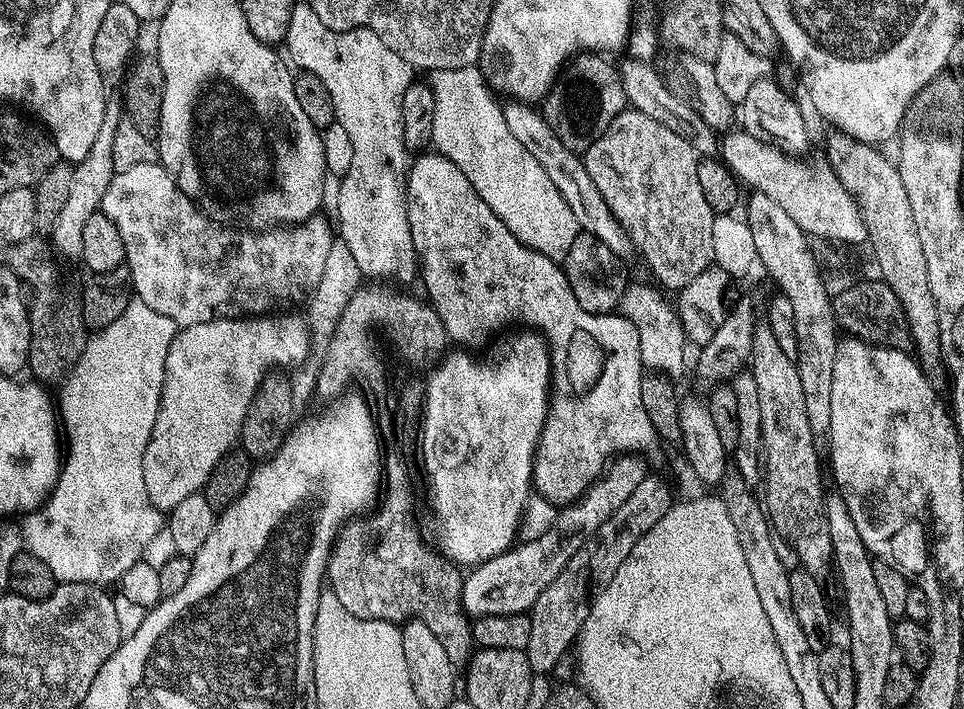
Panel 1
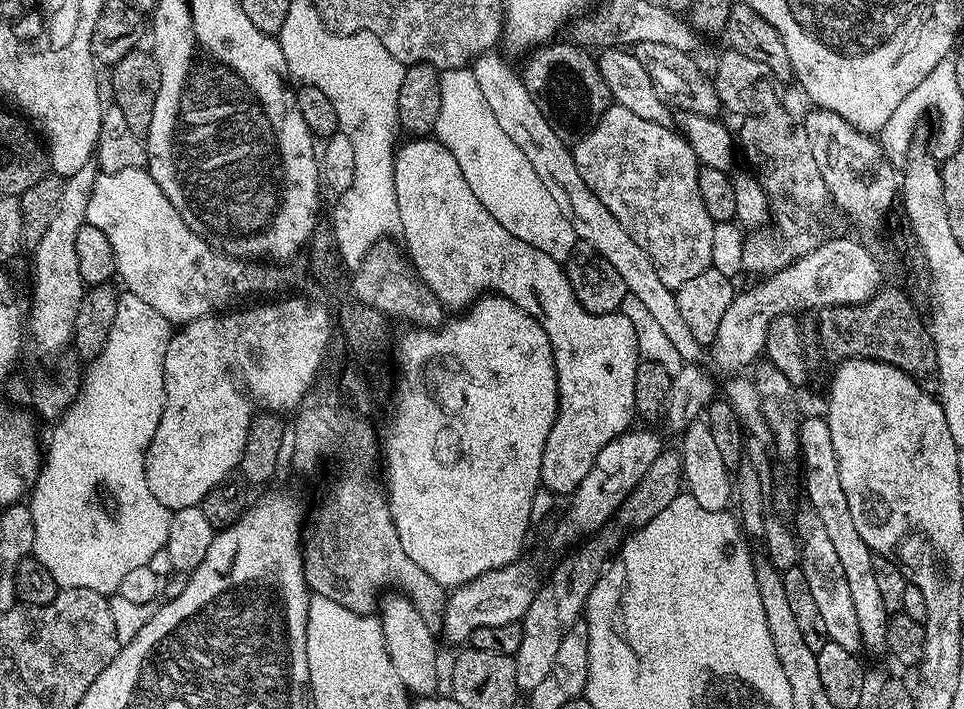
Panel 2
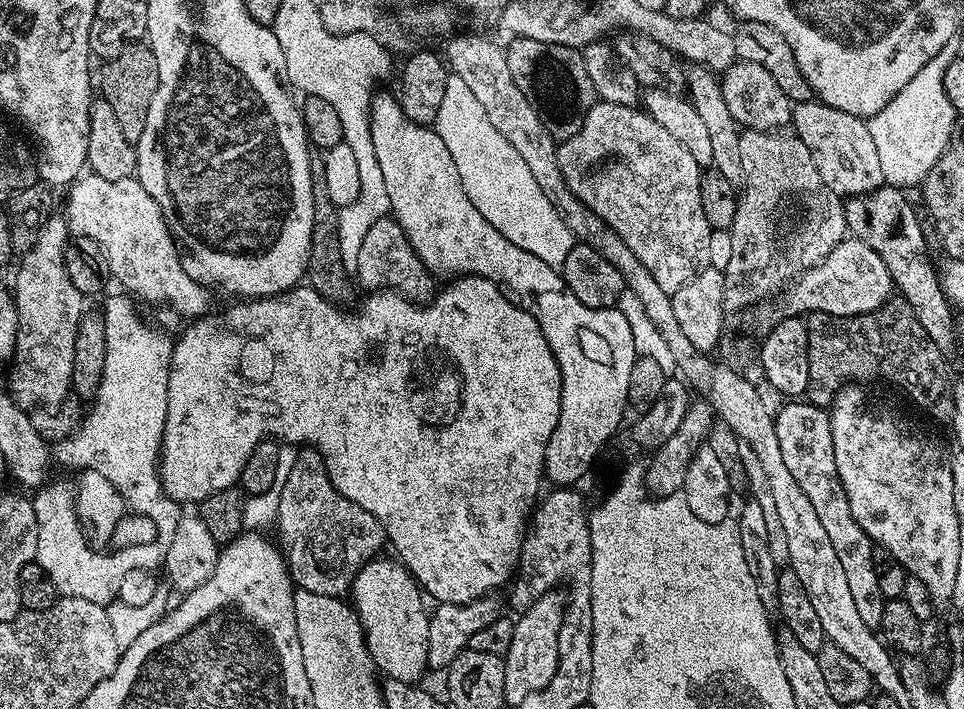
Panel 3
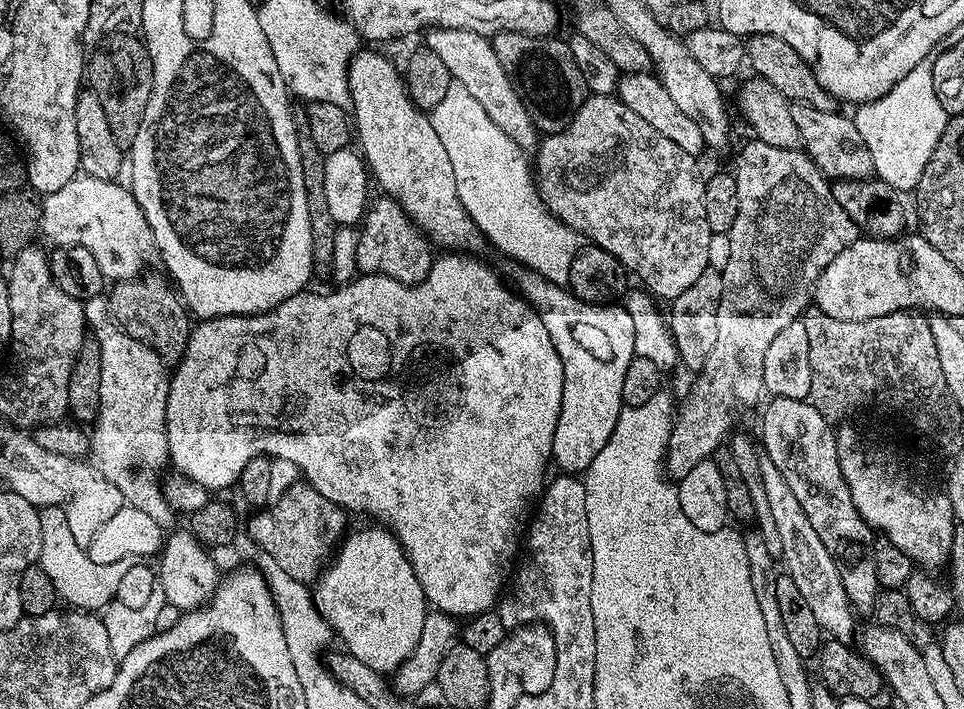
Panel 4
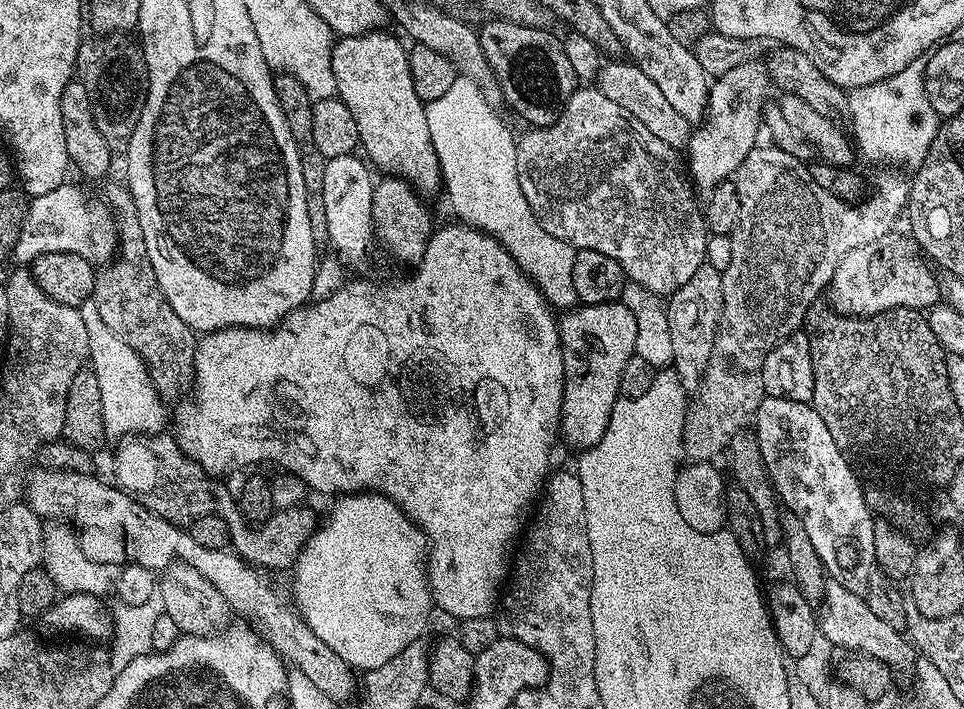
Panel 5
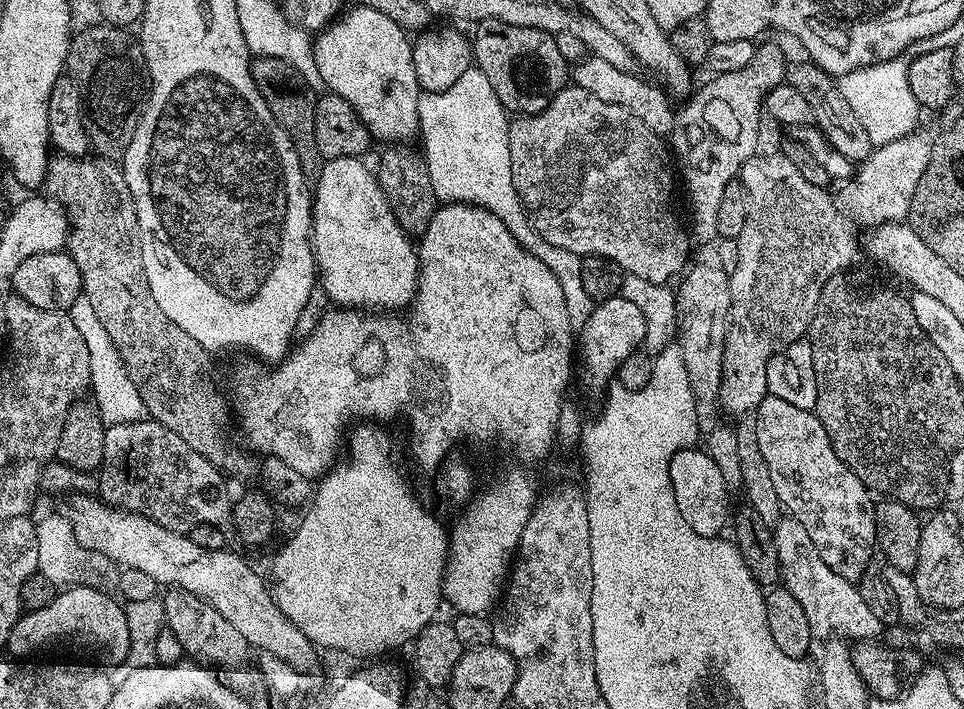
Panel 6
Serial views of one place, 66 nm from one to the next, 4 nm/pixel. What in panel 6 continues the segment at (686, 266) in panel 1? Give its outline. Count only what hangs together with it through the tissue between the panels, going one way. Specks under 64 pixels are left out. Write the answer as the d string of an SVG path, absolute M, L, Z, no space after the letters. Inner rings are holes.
M575 86L562 89L538 114L516 119L508 125L510 174L528 221L542 239L581 258L601 256L613 260L621 272L646 278L646 282L668 284L685 271L689 263L688 236L671 212L674 168L661 137L638 122L630 110L602 102L602 98L594 98L594 94Z

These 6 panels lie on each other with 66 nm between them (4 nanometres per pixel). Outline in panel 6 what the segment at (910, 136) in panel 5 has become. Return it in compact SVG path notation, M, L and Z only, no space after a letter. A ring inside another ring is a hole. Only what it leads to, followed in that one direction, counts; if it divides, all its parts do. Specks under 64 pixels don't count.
M901 54L893 60L883 60L854 72L847 72L836 80L842 98L854 110L858 122L862 122L866 134L870 134L873 146L883 146L903 136L911 136L917 131L916 123L920 120L922 109L918 98L910 90L908 81L908 56Z

